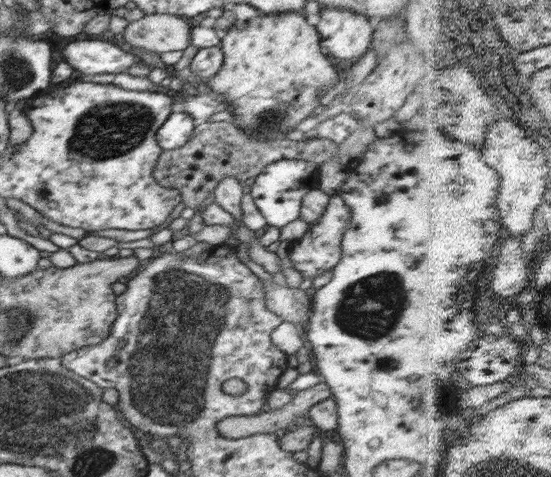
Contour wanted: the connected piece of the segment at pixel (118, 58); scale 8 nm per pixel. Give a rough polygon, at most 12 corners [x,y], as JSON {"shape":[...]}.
{"shape":[[98,39],[60,51],[82,75],[126,73],[139,65],[128,51]]}

